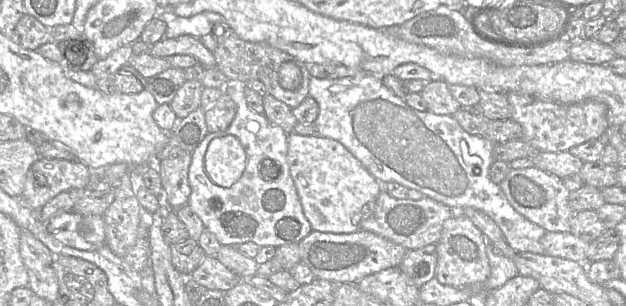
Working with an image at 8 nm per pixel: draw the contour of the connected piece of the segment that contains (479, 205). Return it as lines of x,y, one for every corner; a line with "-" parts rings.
371,73
337,79
311,76
309,97
314,98
319,106
314,122
318,135
340,142
380,183
396,182
415,189
454,211
466,207
481,210
499,226
511,248
519,252
545,254
540,240
547,231
518,213
500,185
489,177
496,146
490,139
467,133
451,115
437,115
429,110
421,112
410,107
382,83
380,76

